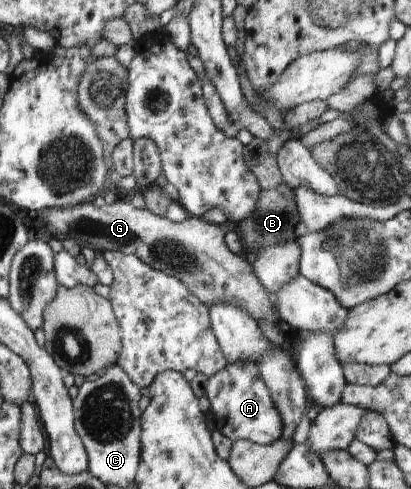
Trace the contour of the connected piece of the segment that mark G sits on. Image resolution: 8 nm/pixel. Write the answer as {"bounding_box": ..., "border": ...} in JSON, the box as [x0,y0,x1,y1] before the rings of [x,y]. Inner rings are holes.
{"bounding_box":[37,199,276,321],"border":[[[121,199],[99,208],[83,202],[62,209],[41,210],[37,216],[43,226],[46,224],[47,232],[53,238],[69,236],[78,240],[82,246],[89,246],[101,254],[122,251],[137,255],[156,270],[177,276],[207,307],[223,302],[241,306],[259,321],[276,318],[272,295],[259,283],[252,266],[225,245],[227,224],[219,226],[196,217],[175,223],[153,214],[147,208],[136,208],[131,202]]]}

